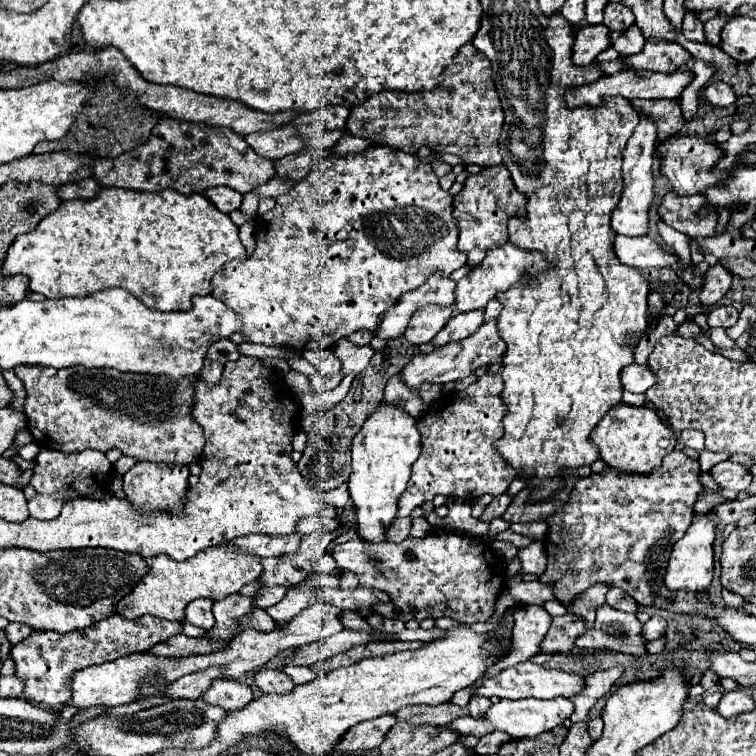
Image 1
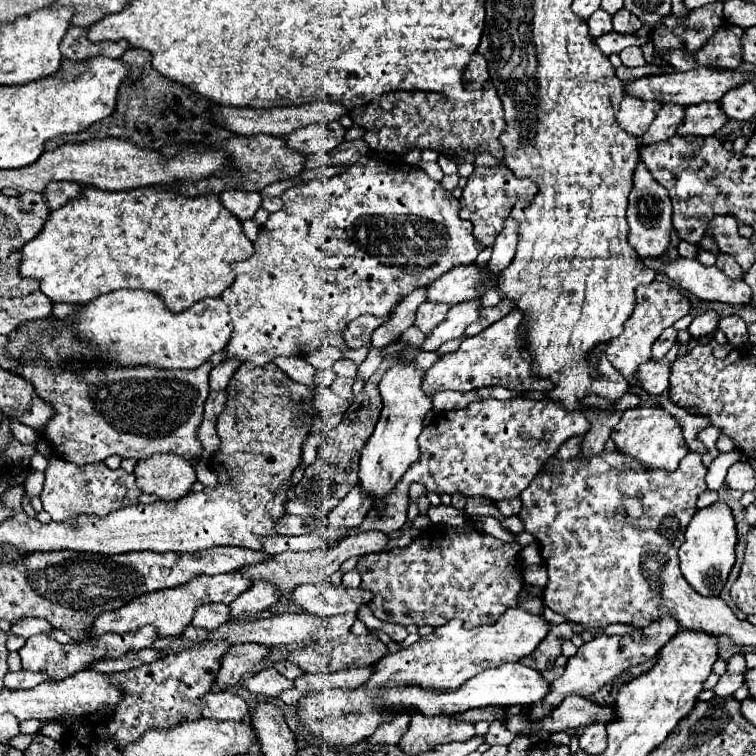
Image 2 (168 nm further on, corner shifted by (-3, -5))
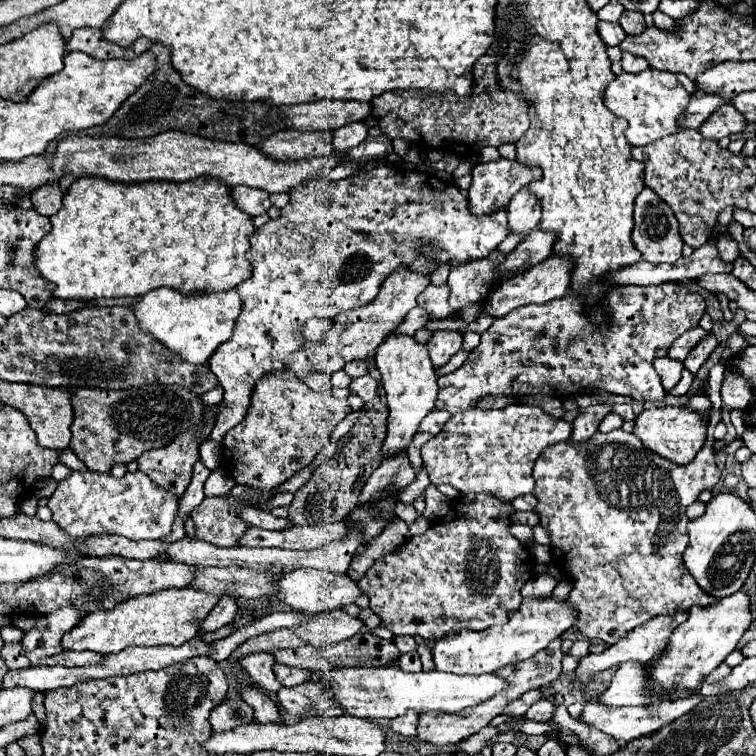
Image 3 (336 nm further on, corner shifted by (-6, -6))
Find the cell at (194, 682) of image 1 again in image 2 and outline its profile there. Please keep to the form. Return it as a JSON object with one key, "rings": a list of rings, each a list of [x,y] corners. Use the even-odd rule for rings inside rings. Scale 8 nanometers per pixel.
{"rings":[[[235,644],[221,658],[221,670],[217,674],[213,690],[225,690],[241,680],[245,672],[251,672],[257,664],[267,660],[271,654],[269,646],[263,644]]]}

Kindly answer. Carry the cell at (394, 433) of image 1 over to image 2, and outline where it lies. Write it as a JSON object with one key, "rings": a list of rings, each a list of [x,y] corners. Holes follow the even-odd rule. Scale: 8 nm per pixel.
{"rings":[[[395,362],[379,382],[383,410],[373,436],[361,452],[359,462],[359,486],[365,492],[375,494],[377,506],[383,506],[383,496],[395,488],[407,468],[419,458],[417,438],[423,432],[425,414],[433,408],[431,398],[421,390],[423,378],[425,370],[417,368],[413,362]]]}

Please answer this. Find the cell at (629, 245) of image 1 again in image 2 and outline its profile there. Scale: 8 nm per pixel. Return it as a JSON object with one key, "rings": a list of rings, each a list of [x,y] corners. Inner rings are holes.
{"rings":[[[645,258],[641,262],[647,268],[653,268],[657,272],[663,272],[671,282],[675,282],[677,286],[681,286],[683,290],[695,294],[701,300],[725,302],[725,304],[733,304],[733,306],[751,306],[753,292],[745,284],[745,280],[731,280],[717,266],[703,266],[699,260],[691,260],[691,258],[677,258],[673,262],[665,262],[663,258]]]}

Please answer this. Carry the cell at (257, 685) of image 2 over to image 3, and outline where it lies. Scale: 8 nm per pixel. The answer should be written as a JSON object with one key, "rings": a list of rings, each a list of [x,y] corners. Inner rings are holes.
{"rings":[[[268,653],[248,655],[242,661],[242,667],[248,671],[248,675],[254,679],[254,683],[258,683],[268,693],[276,693],[282,687],[282,683],[274,677],[272,665],[274,665],[274,657]]]}

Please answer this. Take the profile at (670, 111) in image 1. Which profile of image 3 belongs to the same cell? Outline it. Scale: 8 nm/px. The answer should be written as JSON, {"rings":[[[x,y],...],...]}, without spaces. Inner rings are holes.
{"rings":[[[722,105],[700,125],[698,131],[706,135],[706,139],[718,141],[732,133],[740,133],[744,125],[746,125],[746,119],[732,105]]]}

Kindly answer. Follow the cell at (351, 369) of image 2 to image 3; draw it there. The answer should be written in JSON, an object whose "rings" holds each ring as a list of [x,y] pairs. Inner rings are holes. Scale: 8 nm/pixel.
{"rings":[[[364,359],[362,361],[350,361],[350,363],[346,363],[344,371],[354,379],[354,377],[360,377],[360,375],[368,373],[368,363]]]}

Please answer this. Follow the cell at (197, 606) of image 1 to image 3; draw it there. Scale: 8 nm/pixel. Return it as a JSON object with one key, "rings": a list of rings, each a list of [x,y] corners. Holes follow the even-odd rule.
{"rings":[[[222,597],[220,603],[208,613],[208,617],[202,621],[202,631],[216,631],[228,623],[232,623],[236,619],[238,613],[238,605],[234,601],[234,597]]]}

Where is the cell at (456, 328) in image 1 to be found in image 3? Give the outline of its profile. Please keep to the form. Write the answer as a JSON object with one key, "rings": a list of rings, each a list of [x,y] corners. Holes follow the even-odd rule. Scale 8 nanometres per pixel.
{"rings":[[[546,259],[542,263],[538,263],[538,267],[530,267],[530,271],[526,271],[526,275],[518,275],[518,279],[510,279],[506,283],[502,283],[500,287],[496,287],[486,303],[484,303],[484,311],[490,317],[504,317],[510,311],[514,311],[516,307],[528,305],[528,303],[546,303],[558,297],[564,297],[570,285],[570,267],[566,267],[566,259]]]}

